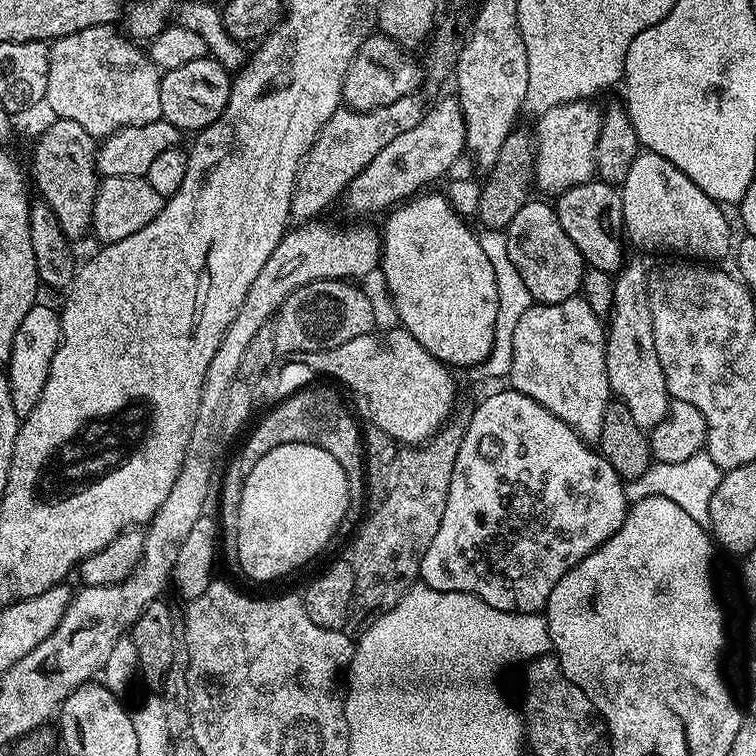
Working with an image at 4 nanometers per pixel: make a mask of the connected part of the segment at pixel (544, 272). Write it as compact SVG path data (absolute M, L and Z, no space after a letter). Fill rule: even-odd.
M528 199L508 223L506 235L510 262L514 262L518 274L522 274L522 282L526 282L526 290L530 290L535 303L566 302L580 292L586 271L584 255L574 246L570 234L562 230L562 222L558 222L555 207L549 201L547 204L544 200Z

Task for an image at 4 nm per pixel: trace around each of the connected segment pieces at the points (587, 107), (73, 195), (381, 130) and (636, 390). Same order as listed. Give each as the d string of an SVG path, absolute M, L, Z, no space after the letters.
M591 99L571 100L562 106L554 106L546 110L535 121L534 139L536 141L536 166L534 169L534 184L538 189L551 194L559 194L570 190L579 184L586 184L596 176L596 147L600 133L601 109L592 105Z
M59 118L43 130L36 144L36 184L44 195L41 196L43 203L48 204L56 216L70 216L70 200L96 198L101 181L96 167L98 140L78 122Z
M409 94L390 105L368 111L355 111L348 106L337 108L326 126L322 126L314 146L308 151L308 156L296 175L291 219L297 225L315 221L319 212L326 211L339 196L341 199L345 195L348 183L372 161L382 146L390 146L398 134L418 126L426 108L425 105L420 105L417 96Z
M625 263L624 267L615 273L612 286L614 288L614 302L611 313L606 320L606 339L604 341L608 387L611 395L619 398L628 407L634 422L638 422L641 430L651 430L658 422L664 420L664 416L668 412L670 397L662 368L658 362L657 351L654 350L652 315L648 301L648 272L640 264Z

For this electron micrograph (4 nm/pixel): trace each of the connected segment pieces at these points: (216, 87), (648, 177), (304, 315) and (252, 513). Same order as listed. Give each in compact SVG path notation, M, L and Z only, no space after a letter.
M208 56L186 62L186 66L167 69L160 77L160 115L175 128L199 133L228 109L232 81L229 69Z
M650 151L639 153L622 182L625 233L632 241L654 252L676 252L688 258L715 260L731 251L734 239L725 209L695 186L668 159Z
M315 280L306 288L291 292L275 314L272 333L276 336L276 346L281 353L293 352L325 352L334 346L342 346L342 342L350 342L350 338L364 336L377 327L376 308L372 300L359 288L359 283L352 280Z
M290 444L278 446L277 449L270 450L250 470L250 478L246 478L246 486L242 486L242 502L238 506L238 550L236 551L236 564L252 580L276 580L279 576L288 576L295 568L303 566L307 560L312 560L328 543L332 540L332 535L341 531L344 516L347 514L352 504L350 486L346 478L346 470L342 470L340 465L341 457L334 453L327 453L318 445L312 444Z

